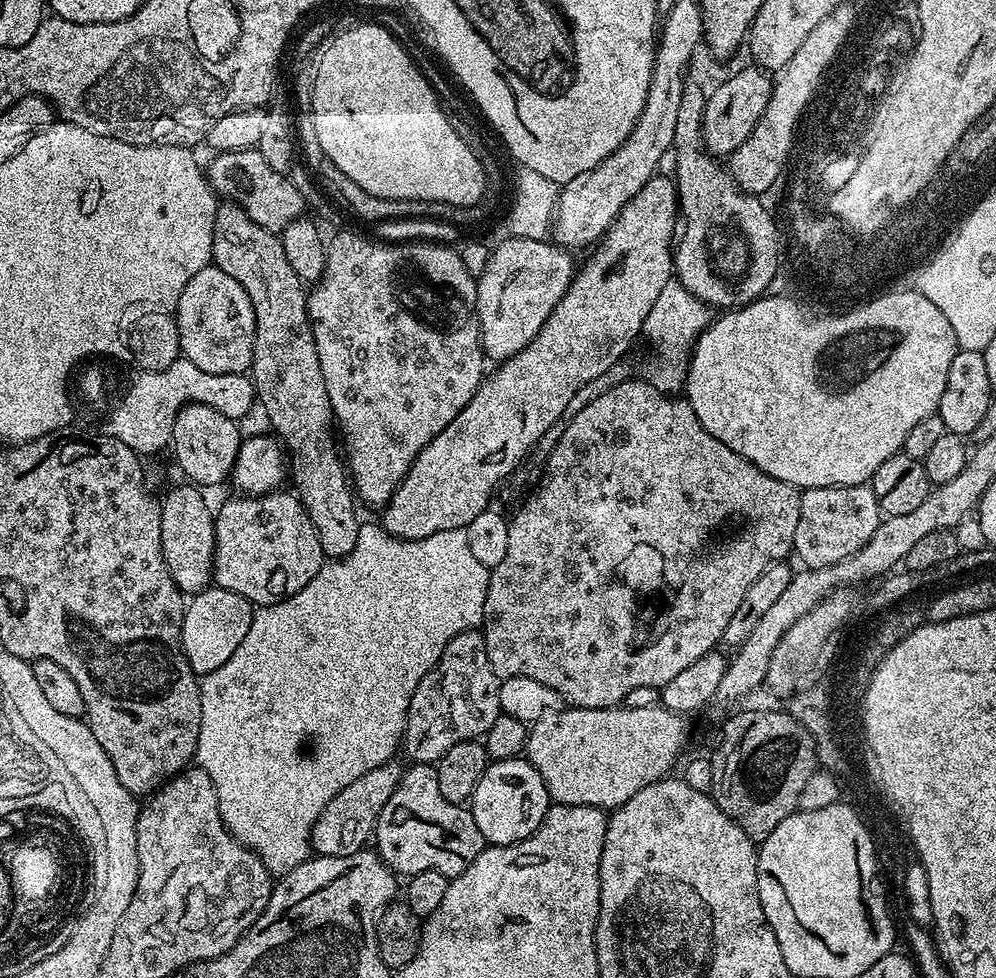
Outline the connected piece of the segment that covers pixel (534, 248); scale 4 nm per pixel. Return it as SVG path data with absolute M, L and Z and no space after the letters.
M514 235L507 239L491 249L486 270L476 282L480 344L485 357L492 362L509 360L534 339L578 271L577 261L572 261L573 253L555 242Z

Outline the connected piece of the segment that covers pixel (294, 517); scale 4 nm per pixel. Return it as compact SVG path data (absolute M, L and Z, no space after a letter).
M277 490L274 492L265 492L263 496L245 496L243 494L233 495L233 500L225 502L221 508L217 507L214 512L216 525L214 526L214 538L216 539L216 549L214 550L214 558L212 559L212 580L215 587L222 590L234 590L234 594L242 594L242 598L249 600L253 606L263 606L266 604L276 604L279 600L285 600L287 596L298 594L298 590L302 590L302 586L306 586L306 582L310 582L310 578L314 578L314 574L318 574L318 570L326 562L324 551L321 544L318 543L318 534L314 534L314 522L310 522L310 518L306 514L306 510L302 506L300 497L291 491Z

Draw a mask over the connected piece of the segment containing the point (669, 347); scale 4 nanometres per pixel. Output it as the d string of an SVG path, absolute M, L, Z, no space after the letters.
M673 279L666 284L658 295L643 324L641 335L652 341L654 354L659 359L644 373L645 379L660 392L674 394L687 383L688 362L695 340L711 324L712 310L696 296L690 294L680 281Z

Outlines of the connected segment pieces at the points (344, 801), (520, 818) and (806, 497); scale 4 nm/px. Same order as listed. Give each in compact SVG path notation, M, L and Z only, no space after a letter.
M384 768L370 770L362 778L354 778L346 790L338 790L338 794L326 802L326 810L318 814L318 822L314 822L312 827L312 852L315 855L346 858L369 847L376 831L378 814L382 814L382 806L390 802L390 794L394 794L396 789L397 777L384 774Z
M524 758L491 761L488 769L482 774L470 801L474 822L478 822L478 830L482 830L485 841L489 845L516 844L519 840L533 836L537 826L544 820L544 815L548 813L549 807L550 797L542 782L542 774L538 774L538 770L534 770L534 766Z
M851 484L837 488L805 488L800 492L798 530L794 532L794 552L800 555L804 568L834 566L842 558L850 558L854 550L862 550L878 530L882 513L878 498L868 484Z

